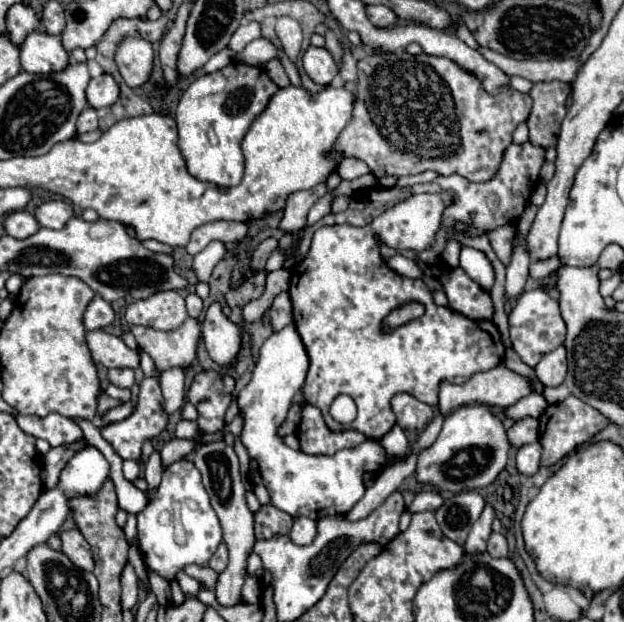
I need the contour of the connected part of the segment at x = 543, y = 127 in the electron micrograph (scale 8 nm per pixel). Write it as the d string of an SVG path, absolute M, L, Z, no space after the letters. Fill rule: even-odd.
M542 82L534 84L530 98L534 100L528 118L528 140L534 146L550 148L556 146L560 124L566 116L566 98L570 94L570 84L566 82Z

